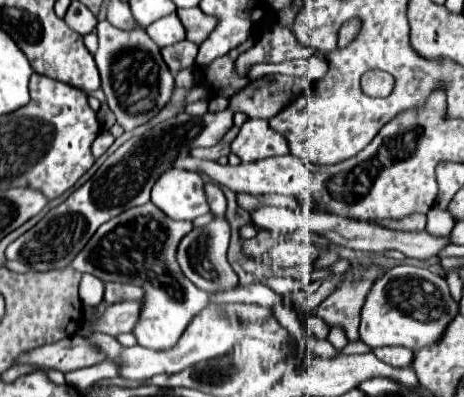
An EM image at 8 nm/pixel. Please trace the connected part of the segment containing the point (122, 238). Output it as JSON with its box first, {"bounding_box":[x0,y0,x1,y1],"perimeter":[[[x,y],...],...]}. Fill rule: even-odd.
{"bounding_box":[72,203,208,351],"perimeter":[[[146,203],[132,207],[100,225],[86,247],[72,261],[74,269],[78,269],[80,273],[92,273],[104,283],[118,281],[142,285],[142,313],[138,317],[138,325],[132,331],[142,347],[156,351],[174,347],[182,331],[190,323],[190,317],[194,317],[194,313],[200,313],[208,305],[208,295],[198,289],[188,277],[184,277],[174,257],[178,241],[182,241],[182,237],[190,231],[190,221],[174,221],[166,217],[154,203]]]}

